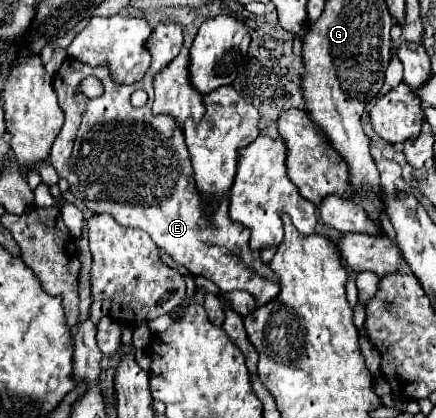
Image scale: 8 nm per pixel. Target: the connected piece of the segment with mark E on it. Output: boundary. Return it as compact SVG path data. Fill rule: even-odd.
M159 23L149 39L153 63L145 79L133 85L115 83L105 65L89 67L87 63L67 57L53 79L59 107L65 113L65 125L51 147L49 163L55 167L59 177L69 181L69 191L93 213L109 213L123 227L143 229L157 247L165 249L193 275L203 275L223 293L235 289L247 291L257 299L257 305L263 305L279 291L277 275L273 275L269 267L265 271L265 265L261 265L253 251L249 263L249 231L239 223L229 223L229 215L225 215L225 199L213 215L205 215L203 199L193 183L193 169L183 131L177 131L171 119L151 113L153 79L179 55L181 47L181 27ZM85 75L95 75L105 83L101 97L89 99L77 91ZM135 89L145 89L149 93L149 103L141 109L135 109L129 103Z

